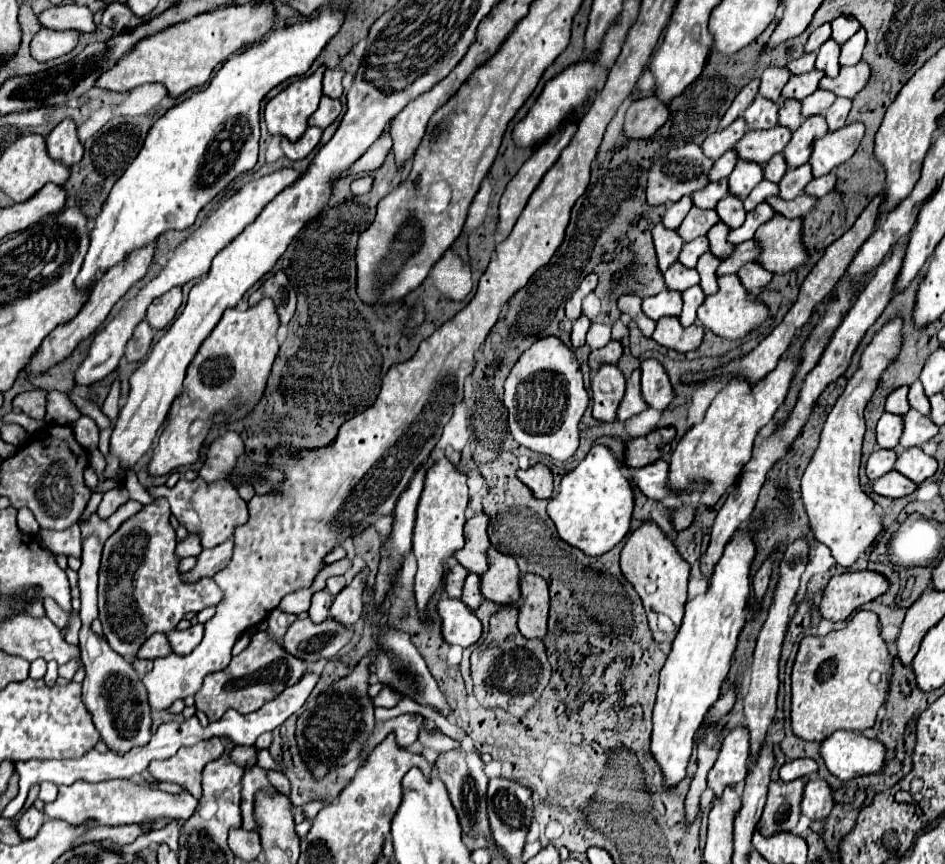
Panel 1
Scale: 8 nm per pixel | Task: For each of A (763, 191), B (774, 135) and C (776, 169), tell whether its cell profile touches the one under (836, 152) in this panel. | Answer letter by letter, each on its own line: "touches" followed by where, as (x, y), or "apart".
A: apart
B: apart
C: apart

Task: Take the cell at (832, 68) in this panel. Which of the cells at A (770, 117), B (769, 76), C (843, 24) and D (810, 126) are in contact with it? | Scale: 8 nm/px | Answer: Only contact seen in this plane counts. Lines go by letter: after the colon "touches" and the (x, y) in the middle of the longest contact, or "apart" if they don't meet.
A: apart
B: apart
C: touches (835, 41)
D: apart

